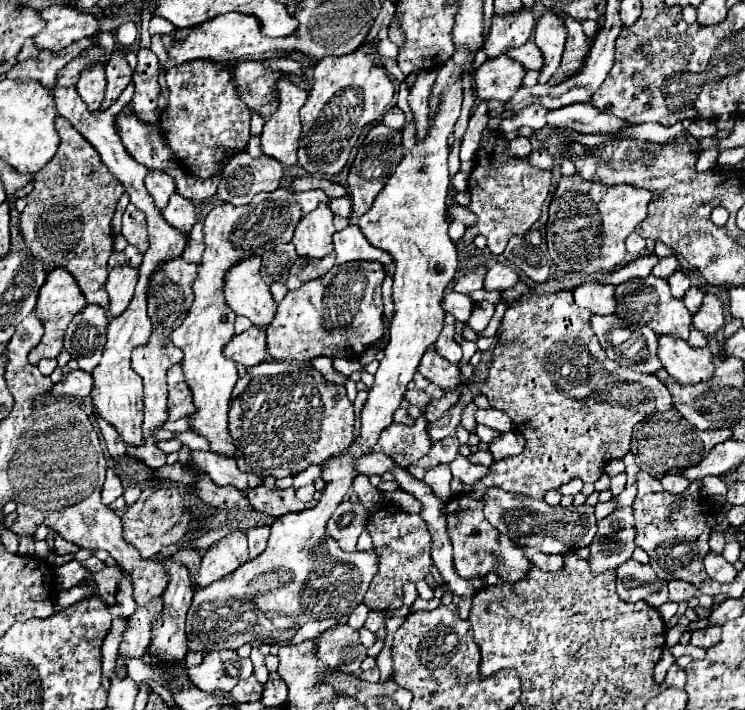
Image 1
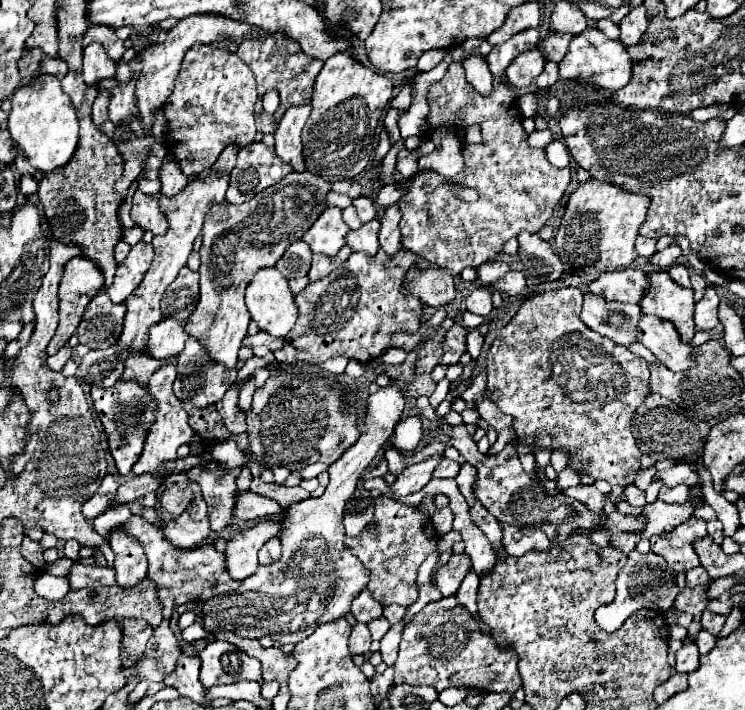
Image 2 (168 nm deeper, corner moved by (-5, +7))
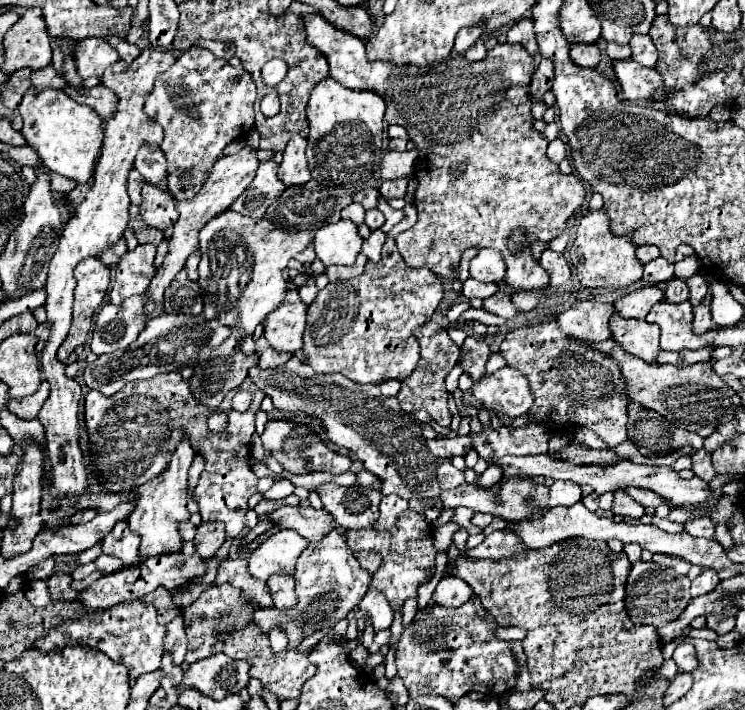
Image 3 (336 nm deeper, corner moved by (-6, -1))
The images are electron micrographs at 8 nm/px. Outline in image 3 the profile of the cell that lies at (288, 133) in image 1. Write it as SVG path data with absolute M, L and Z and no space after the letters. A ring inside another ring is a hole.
M296 136L292 138L292 142L288 142L284 150L284 160L280 162L280 168L278 168L278 180L282 180L286 188L302 186L312 180L306 164L306 154L304 154L306 146L308 146L306 138Z

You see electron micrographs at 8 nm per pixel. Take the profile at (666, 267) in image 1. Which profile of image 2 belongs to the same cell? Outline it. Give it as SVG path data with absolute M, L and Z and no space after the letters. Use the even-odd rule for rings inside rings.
M667 246L665 250L655 252L655 254L649 258L649 262L655 264L655 266L659 266L659 268L669 268L669 266L677 264L679 260L681 260L681 248L679 248L679 246Z

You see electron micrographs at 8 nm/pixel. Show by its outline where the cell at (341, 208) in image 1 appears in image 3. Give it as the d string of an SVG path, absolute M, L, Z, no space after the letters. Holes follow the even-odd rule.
M368 210L366 212L366 226L370 230L376 230L376 228L382 228L384 224L384 214L380 210Z

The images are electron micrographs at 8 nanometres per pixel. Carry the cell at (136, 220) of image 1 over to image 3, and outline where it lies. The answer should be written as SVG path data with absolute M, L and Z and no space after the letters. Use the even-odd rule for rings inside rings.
M144 182L142 198L144 198L144 202L140 204L140 216L148 226L154 226L164 232L168 226L172 226L176 222L176 218L178 218L176 202L168 190L164 190L156 184Z

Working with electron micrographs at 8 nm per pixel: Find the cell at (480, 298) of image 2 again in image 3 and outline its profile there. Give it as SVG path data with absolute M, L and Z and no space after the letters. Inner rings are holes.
M496 292L494 296L486 298L484 300L484 310L496 314L496 316L502 316L506 320L514 318L516 314L520 314L520 308L516 308L512 304L512 296L508 292Z

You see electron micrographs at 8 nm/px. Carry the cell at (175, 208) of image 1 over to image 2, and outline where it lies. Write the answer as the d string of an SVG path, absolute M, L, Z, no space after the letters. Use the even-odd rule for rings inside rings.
M163 160L159 178L161 178L161 194L165 196L179 194L189 184L189 178L181 172L181 168L175 162L167 162L167 160Z

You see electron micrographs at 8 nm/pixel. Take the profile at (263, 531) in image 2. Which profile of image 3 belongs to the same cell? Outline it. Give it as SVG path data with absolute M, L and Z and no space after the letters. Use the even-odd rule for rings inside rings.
M278 530L248 558L250 574L258 580L268 580L272 574L294 576L294 566L310 542L296 530Z

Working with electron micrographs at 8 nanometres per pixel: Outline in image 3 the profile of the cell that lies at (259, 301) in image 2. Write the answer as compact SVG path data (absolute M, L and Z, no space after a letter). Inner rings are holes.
M290 290L284 304L268 314L264 322L264 334L274 350L290 354L302 350L306 310L308 306L300 300L298 292Z

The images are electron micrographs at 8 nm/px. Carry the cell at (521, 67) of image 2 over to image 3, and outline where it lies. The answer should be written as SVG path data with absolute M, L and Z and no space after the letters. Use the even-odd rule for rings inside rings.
M546 58L540 62L540 66L534 72L534 80L530 84L530 94L536 100L542 100L542 96L552 88L554 82L554 66Z

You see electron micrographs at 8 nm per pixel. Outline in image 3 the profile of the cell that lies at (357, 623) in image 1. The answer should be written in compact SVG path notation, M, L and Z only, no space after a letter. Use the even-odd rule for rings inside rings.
M370 588L370 590L366 592L366 596L362 598L362 602L360 602L360 610L362 610L362 612L368 612L368 614L372 616L372 620L374 620L372 626L374 626L376 632L390 628L394 610L392 610L390 602L386 600L386 596L384 596L380 590Z

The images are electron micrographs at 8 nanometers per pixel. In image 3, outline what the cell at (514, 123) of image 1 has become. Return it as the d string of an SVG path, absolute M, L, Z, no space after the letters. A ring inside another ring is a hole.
M634 60L614 62L614 72L626 100L654 100L660 88L668 90L662 86L662 76L656 68L644 68Z

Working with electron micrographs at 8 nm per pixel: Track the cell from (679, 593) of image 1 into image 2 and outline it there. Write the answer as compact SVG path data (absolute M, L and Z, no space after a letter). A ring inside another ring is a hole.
M697 566L697 568L693 568L693 570L687 570L685 572L685 582L687 582L687 586L703 586L703 584L707 584L711 578L707 578L707 572L703 570L703 566Z

